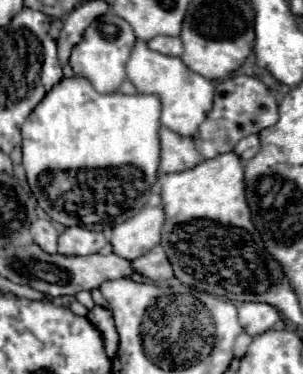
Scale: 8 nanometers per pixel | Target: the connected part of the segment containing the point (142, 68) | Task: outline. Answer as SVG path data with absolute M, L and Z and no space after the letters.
M137 40L131 58L127 60L127 78L133 82L135 90L141 94L157 94L163 104L161 112L161 124L169 126L169 130L185 136L193 136L199 128L199 124L205 120L205 114L211 110L215 100L215 90L213 84L191 72L181 58L177 56L165 56L147 46L147 42Z

